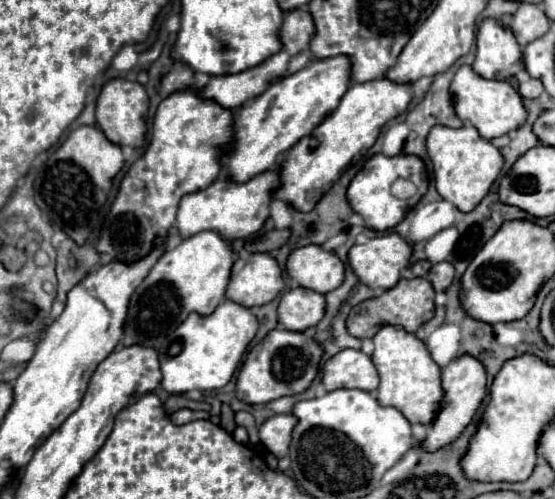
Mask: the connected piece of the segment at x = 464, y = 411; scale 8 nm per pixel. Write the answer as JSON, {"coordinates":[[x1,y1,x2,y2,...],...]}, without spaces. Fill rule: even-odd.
{"coordinates":[[463,355,453,359,441,373,441,387,443,387,443,399,441,405,437,409,437,415,431,423,431,429,427,429,425,439,419,443,419,447,423,451,437,451,449,443,453,443,453,439,457,439,461,435,461,431,471,423,477,407,481,405,483,397,485,397,485,367,471,355]]}

